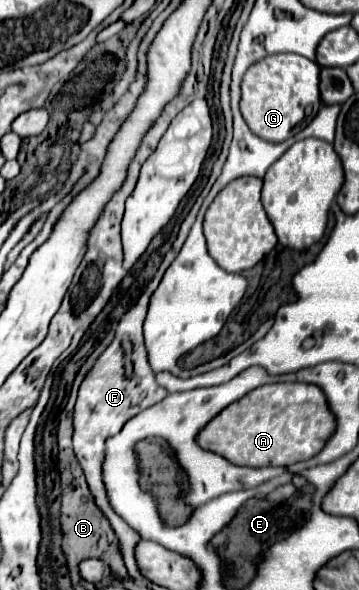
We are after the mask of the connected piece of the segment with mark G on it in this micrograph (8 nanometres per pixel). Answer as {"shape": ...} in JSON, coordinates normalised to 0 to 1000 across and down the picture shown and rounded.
{"shape":[[[758,92],[702,108],[674,132],[669,190],[691,217],[730,237],[791,241],[897,183],[886,156],[891,112],[836,92]]]}

